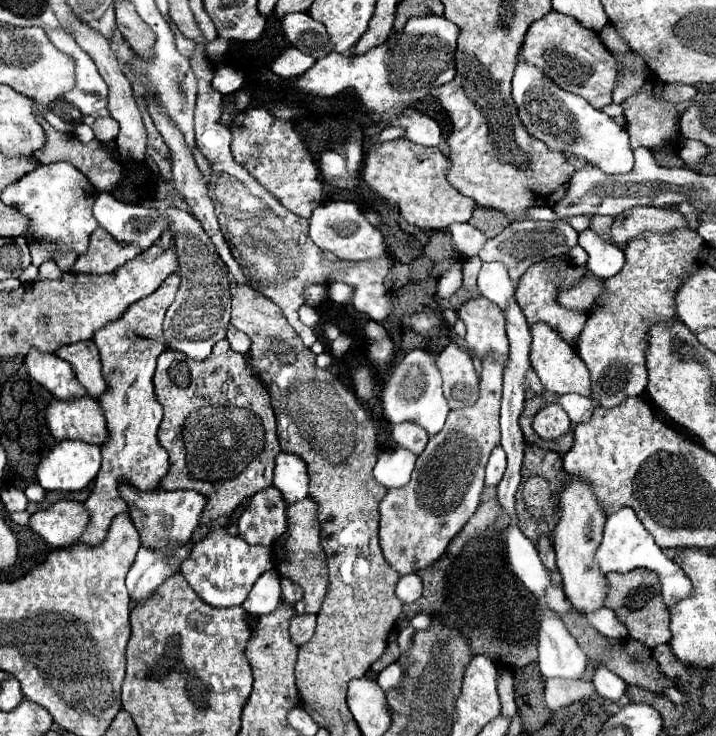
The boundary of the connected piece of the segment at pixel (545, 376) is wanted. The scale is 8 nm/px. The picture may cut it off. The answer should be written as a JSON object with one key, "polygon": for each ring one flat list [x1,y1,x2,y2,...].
{"polygon":[[537,322,531,326,531,338,533,338,533,342,531,342,531,364,533,364,533,370,537,372,539,380,543,382,543,388,547,392,553,392,553,394,575,392,575,394,589,398,589,386,591,386,589,370,581,362,575,348,571,348,565,340,561,340,561,336,543,322]]}

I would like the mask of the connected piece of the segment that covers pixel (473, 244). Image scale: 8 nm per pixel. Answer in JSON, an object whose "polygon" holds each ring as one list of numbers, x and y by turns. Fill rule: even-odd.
{"polygon":[[453,224,449,226,449,232,453,236,453,242,457,246,457,250,463,256,477,256,479,250,483,248,483,244,487,242,485,234,479,232,477,228,473,228,471,224]]}

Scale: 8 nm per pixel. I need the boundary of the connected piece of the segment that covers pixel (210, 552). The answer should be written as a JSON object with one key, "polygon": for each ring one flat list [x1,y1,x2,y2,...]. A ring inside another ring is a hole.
{"polygon":[[215,526,201,542,193,546,189,558,185,558,185,564,181,562,179,574,187,578,187,584,207,604,215,608,231,608,245,602,257,578,267,570,273,570,273,554,269,546,247,544,241,536,225,534,223,526]]}

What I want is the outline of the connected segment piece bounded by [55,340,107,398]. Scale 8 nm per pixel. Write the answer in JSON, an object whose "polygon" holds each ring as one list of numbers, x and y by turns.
{"polygon":[[91,340,75,342,71,346,61,346,61,348,57,348,55,354,73,366,79,382,87,388,91,398,97,398,107,388,107,384,101,376,99,350]]}

